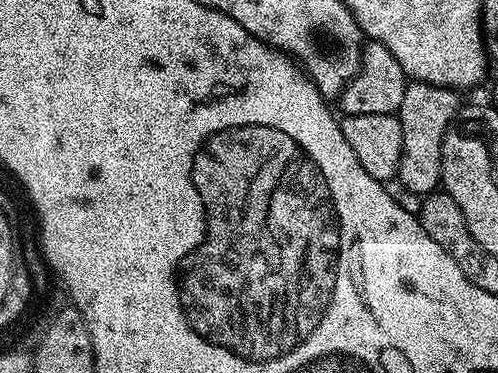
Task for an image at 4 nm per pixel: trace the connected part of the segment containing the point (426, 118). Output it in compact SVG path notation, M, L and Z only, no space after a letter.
M411 81L405 91L405 99L401 99L401 107L397 114L401 123L401 163L399 164L398 184L403 184L411 193L426 195L436 192L440 188L442 179L441 167L441 147L445 139L445 131L456 120L457 114L461 108L459 102L460 94L454 89L446 89L440 85L430 85L420 81Z

